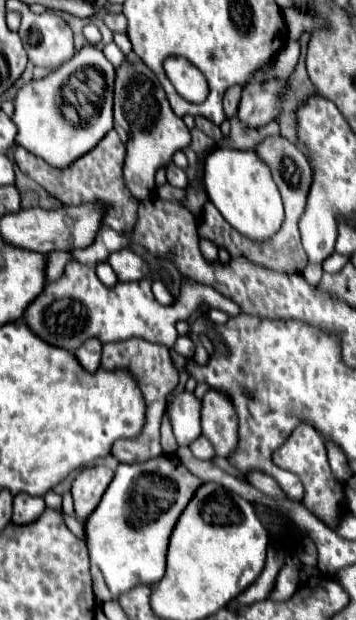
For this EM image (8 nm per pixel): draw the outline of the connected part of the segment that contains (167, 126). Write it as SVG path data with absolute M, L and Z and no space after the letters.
M124 63L116 69L114 91L114 121L128 133L124 181L136 199L146 199L154 193L154 175L158 167L172 161L174 151L190 145L190 129L170 109L166 93L156 75L142 63Z

